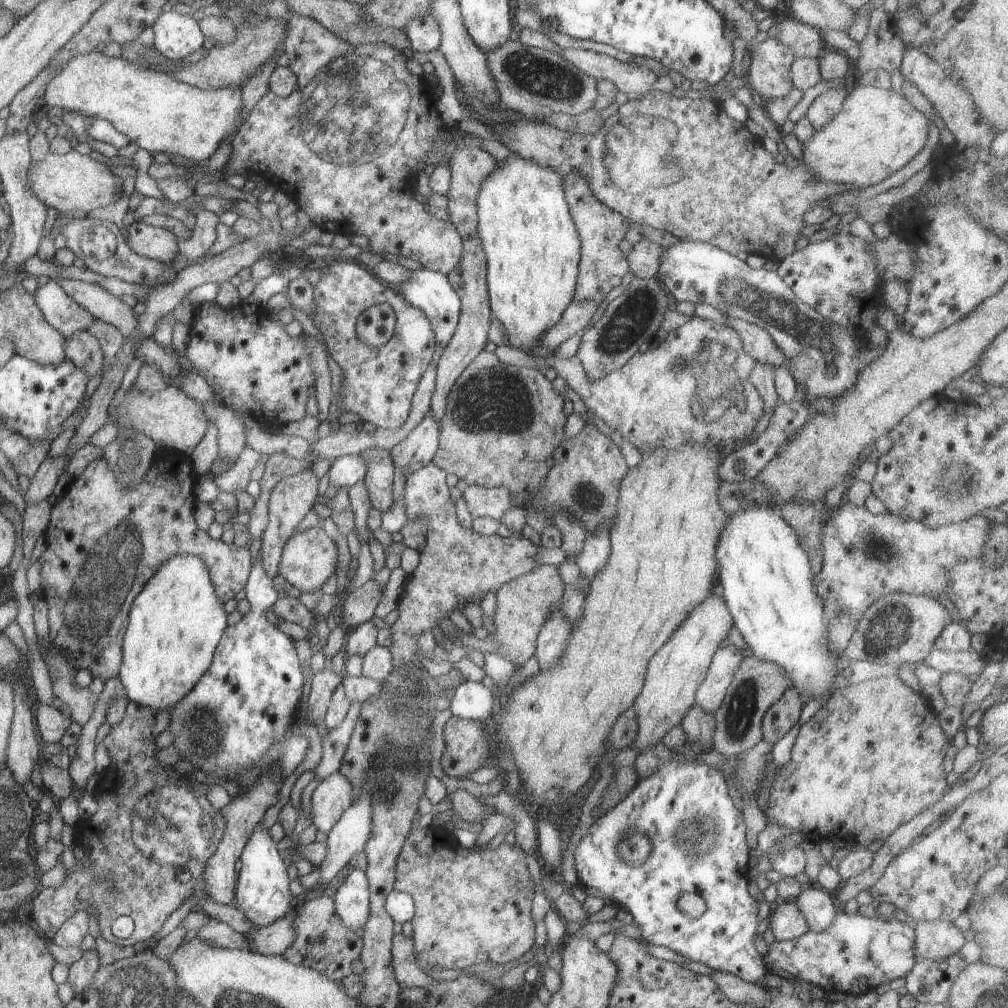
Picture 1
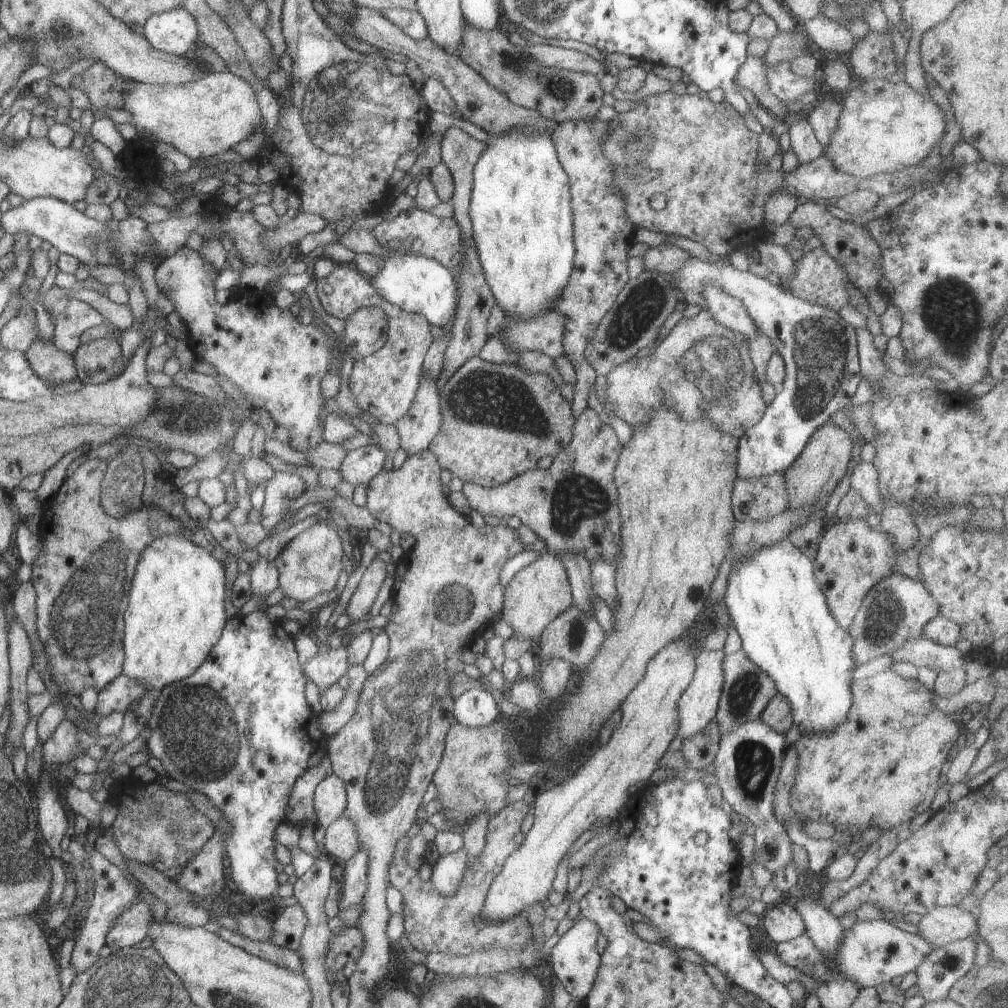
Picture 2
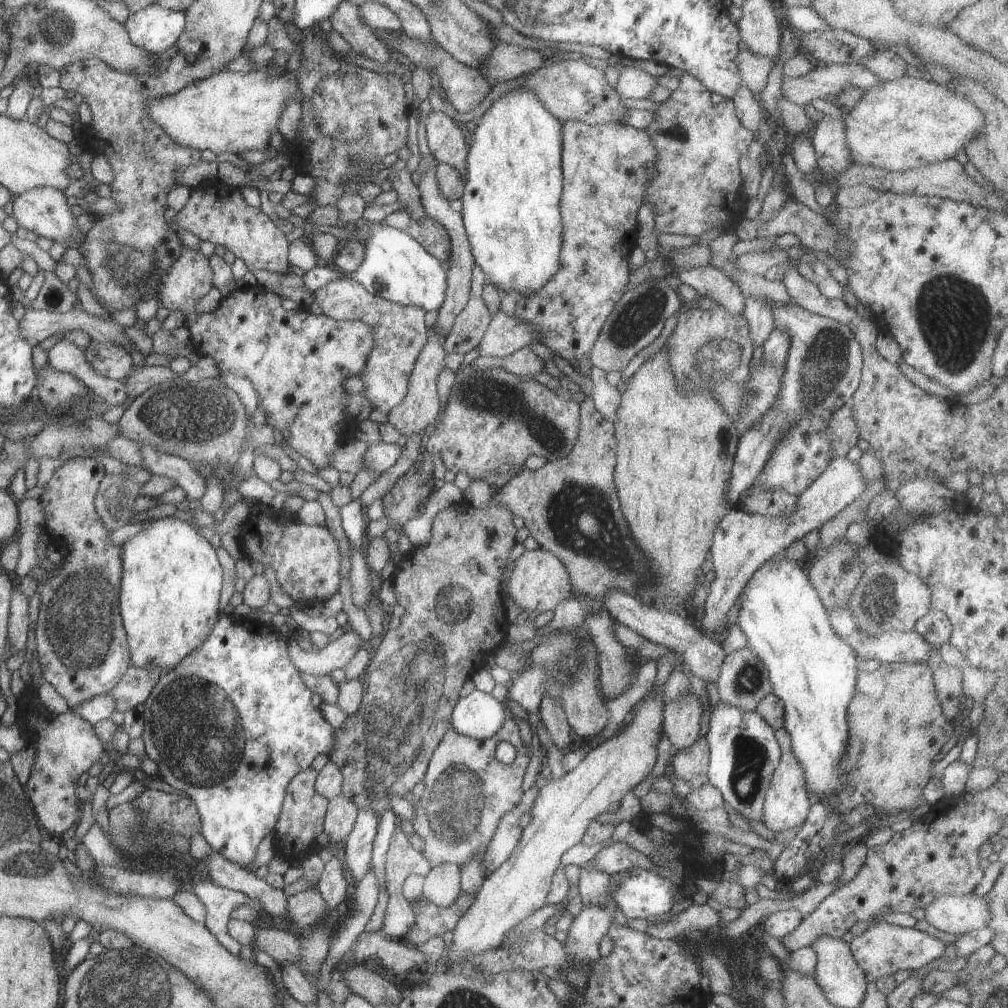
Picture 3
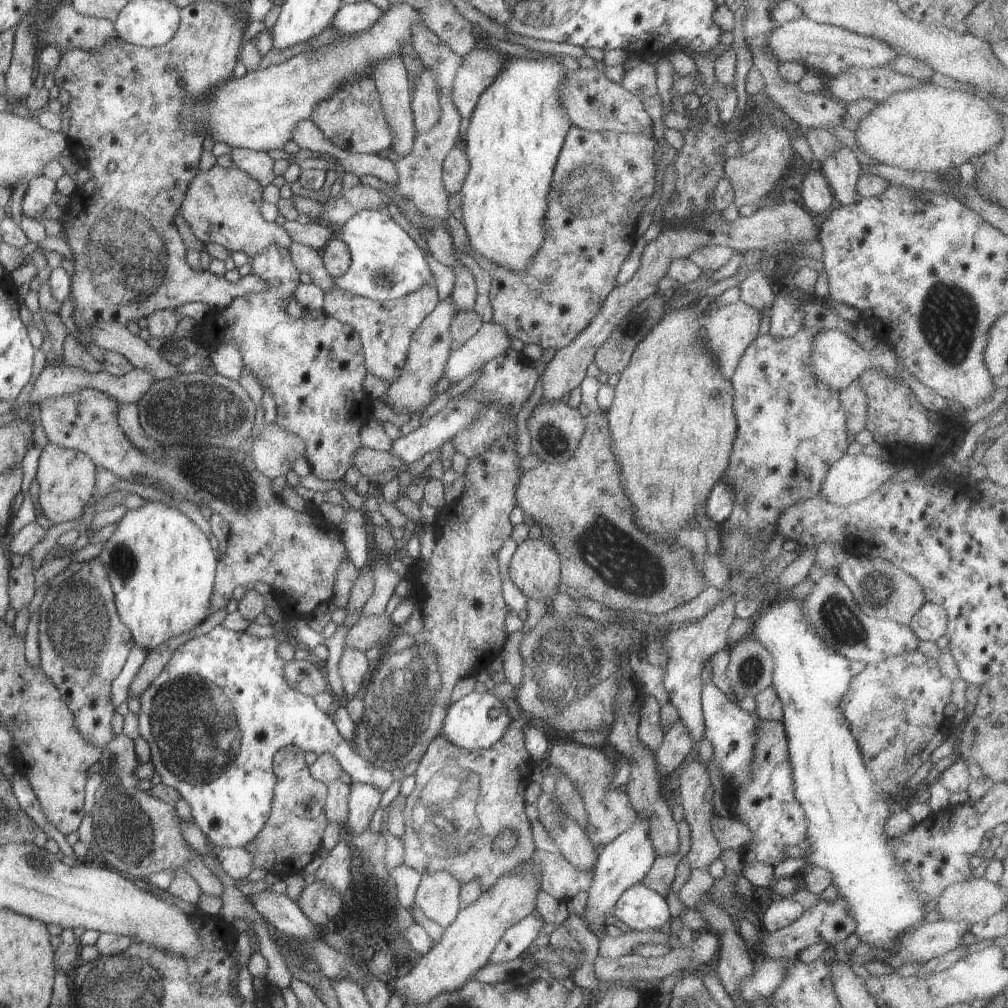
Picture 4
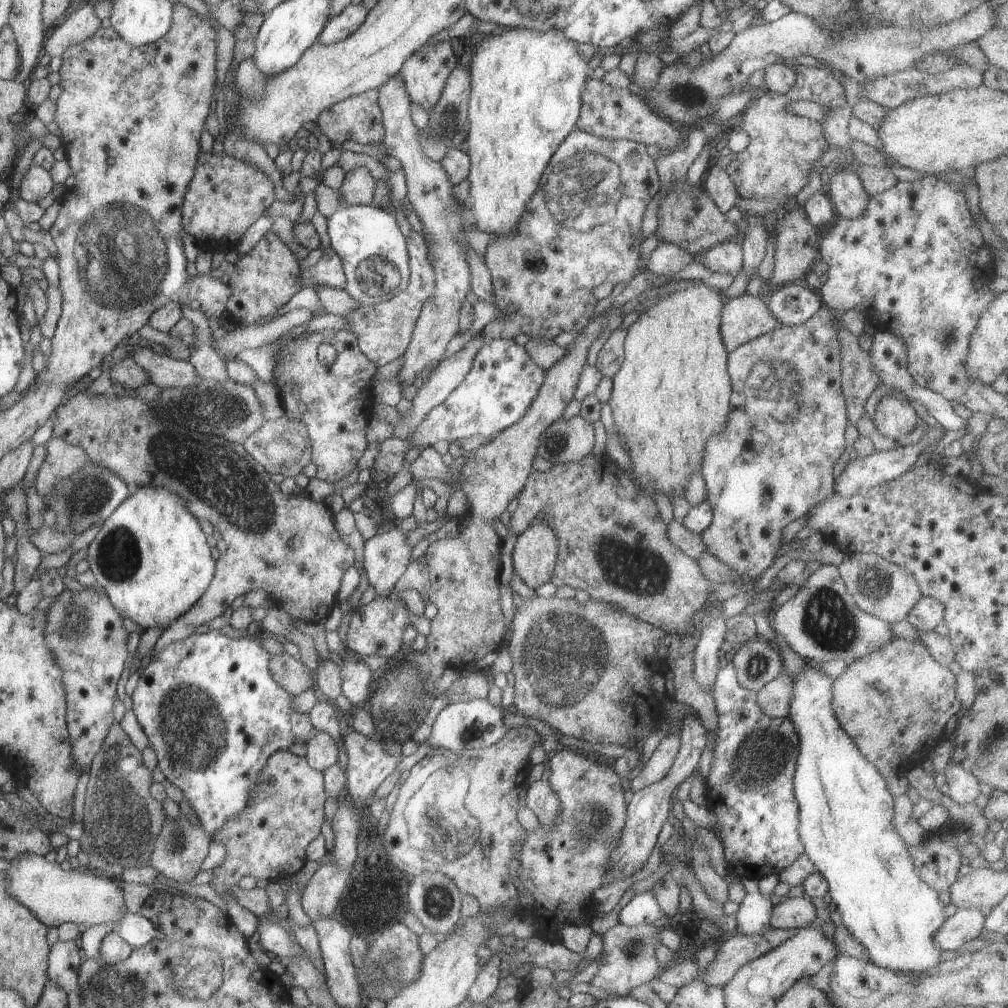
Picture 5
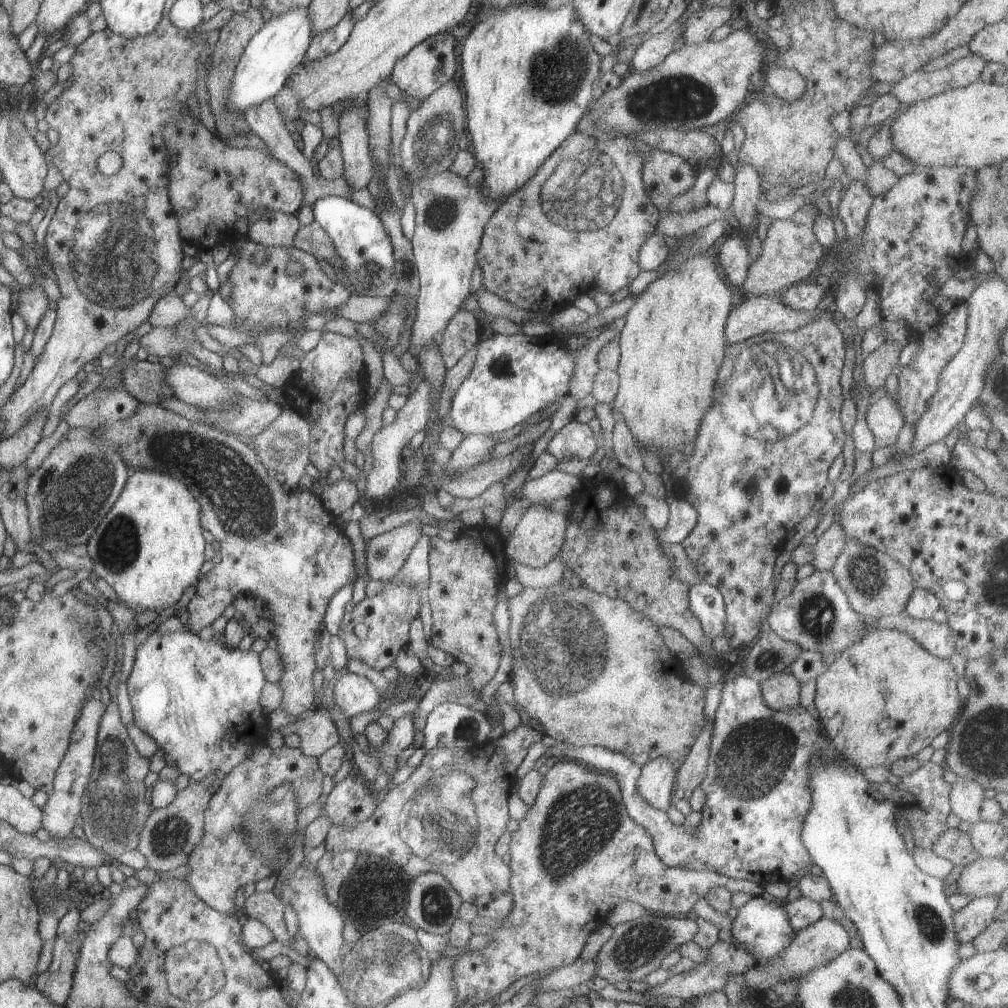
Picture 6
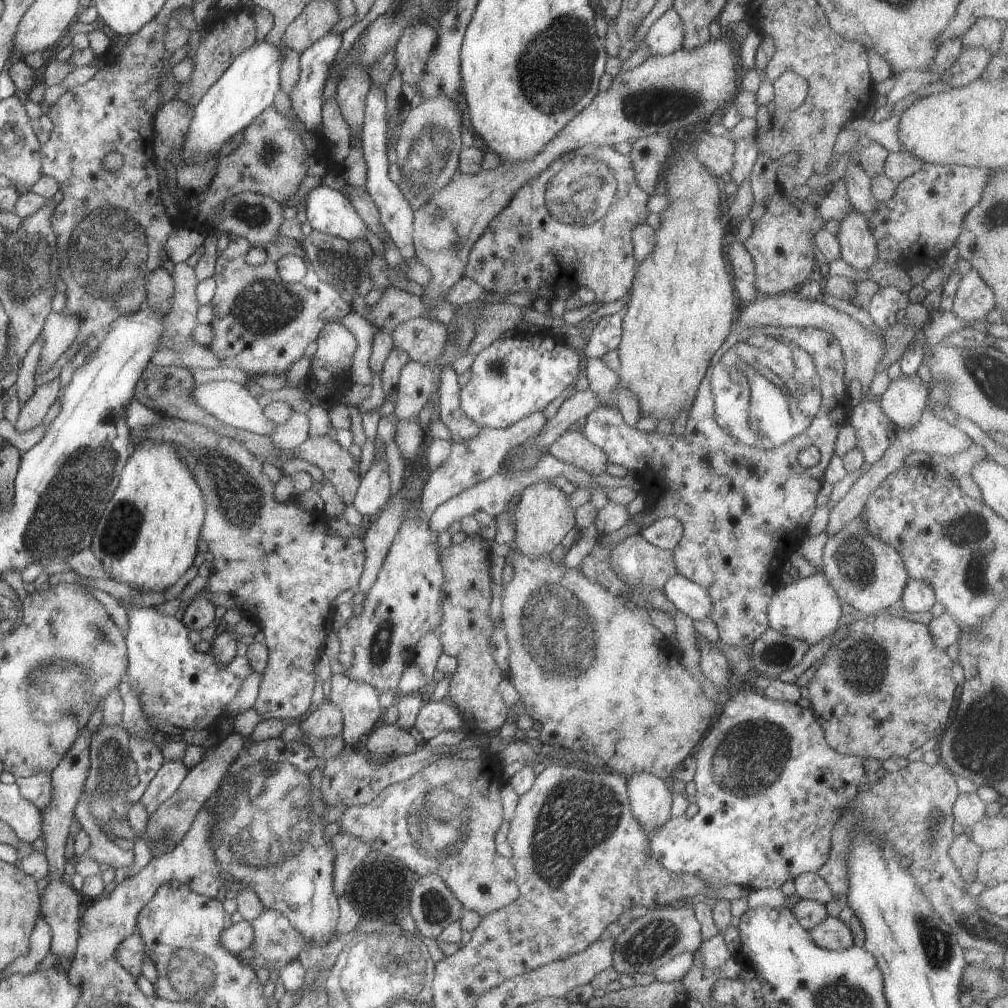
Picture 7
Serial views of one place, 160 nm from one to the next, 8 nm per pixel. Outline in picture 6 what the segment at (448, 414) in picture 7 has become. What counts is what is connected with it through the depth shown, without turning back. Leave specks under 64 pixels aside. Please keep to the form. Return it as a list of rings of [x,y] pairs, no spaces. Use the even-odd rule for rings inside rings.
[[[468,310],[459,312],[448,322],[438,350],[447,369],[456,364],[479,342],[481,326]]]

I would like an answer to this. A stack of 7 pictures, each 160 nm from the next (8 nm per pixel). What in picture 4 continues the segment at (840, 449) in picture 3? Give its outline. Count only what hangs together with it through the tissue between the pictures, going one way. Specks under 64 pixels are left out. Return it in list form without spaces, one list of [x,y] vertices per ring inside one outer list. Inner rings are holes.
[[[854,380],[848,388],[840,390],[840,403],[846,412],[846,431],[856,435],[866,428],[869,401],[866,392],[860,388],[859,380]]]

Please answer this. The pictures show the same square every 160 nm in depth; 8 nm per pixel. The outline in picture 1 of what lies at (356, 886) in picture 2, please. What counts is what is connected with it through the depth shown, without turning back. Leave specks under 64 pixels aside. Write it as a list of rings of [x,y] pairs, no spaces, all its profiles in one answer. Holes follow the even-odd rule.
[[[361,869],[352,870],[346,881],[332,894],[335,911],[342,924],[350,930],[358,930],[370,916],[370,893],[367,874]]]

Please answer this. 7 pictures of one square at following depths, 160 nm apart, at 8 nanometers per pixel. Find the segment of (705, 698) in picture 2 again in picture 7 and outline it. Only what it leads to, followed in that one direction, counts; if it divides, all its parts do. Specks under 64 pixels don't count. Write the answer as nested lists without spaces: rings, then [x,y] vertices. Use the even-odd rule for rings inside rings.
[[[637,772],[627,779],[627,795],[632,814],[650,834],[670,819],[670,782],[651,772]]]

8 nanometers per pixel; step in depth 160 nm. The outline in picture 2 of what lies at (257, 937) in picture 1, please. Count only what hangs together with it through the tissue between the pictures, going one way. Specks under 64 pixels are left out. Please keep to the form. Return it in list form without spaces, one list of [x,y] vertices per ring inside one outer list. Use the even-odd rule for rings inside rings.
[[[299,903],[284,908],[274,923],[271,942],[290,951],[300,948],[301,939],[307,926],[307,917]]]

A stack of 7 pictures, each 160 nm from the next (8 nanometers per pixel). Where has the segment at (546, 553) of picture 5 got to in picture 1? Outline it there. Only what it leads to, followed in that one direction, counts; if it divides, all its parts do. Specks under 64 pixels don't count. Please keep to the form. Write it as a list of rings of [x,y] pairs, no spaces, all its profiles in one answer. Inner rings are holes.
[[[538,565],[534,571],[503,584],[495,592],[497,605],[492,617],[494,631],[485,637],[487,640],[496,640],[500,645],[500,648],[494,653],[500,653],[517,669],[532,658],[539,630],[544,624],[545,618],[548,618],[556,607],[560,607],[565,585],[556,565]]]

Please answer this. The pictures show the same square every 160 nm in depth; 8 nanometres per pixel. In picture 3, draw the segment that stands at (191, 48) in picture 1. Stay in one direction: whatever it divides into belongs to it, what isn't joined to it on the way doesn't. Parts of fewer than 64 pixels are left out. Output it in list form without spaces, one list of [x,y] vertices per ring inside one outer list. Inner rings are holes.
[[[151,5],[130,13],[123,25],[132,44],[153,54],[163,54],[185,33],[186,15],[181,11]]]

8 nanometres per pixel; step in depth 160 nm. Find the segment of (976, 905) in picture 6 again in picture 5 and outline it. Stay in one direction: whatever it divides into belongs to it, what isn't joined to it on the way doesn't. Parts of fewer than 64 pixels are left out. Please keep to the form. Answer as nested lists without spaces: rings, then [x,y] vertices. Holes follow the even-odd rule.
[[[978,908],[958,909],[934,934],[934,944],[942,950],[958,951],[964,944],[984,933],[988,916]]]

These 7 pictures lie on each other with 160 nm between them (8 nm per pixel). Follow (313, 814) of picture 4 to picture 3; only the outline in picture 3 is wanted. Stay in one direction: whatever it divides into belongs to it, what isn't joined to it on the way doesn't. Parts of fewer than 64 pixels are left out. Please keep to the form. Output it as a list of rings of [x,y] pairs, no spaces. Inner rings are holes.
[[[312,767],[298,772],[290,782],[289,789],[286,790],[284,809],[281,817],[278,818],[278,830],[276,830],[276,855],[288,862],[290,867],[294,862],[302,862],[307,855],[306,852],[312,848],[314,838],[322,832],[324,824],[324,814],[327,814],[329,799],[316,790],[318,772]]]

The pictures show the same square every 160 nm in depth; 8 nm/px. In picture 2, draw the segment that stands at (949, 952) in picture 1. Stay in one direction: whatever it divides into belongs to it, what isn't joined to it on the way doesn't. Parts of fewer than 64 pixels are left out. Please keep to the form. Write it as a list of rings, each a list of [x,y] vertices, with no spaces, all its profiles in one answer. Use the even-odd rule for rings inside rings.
[[[938,907],[922,917],[917,924],[918,934],[936,949],[954,940],[964,939],[977,932],[977,919],[961,907]]]

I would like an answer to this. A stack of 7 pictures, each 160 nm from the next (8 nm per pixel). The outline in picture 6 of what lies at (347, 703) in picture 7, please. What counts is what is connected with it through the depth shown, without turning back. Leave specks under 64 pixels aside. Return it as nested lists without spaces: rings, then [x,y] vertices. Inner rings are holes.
[[[352,673],[335,680],[334,700],[343,715],[349,717],[374,710],[384,704],[382,694],[368,678]]]

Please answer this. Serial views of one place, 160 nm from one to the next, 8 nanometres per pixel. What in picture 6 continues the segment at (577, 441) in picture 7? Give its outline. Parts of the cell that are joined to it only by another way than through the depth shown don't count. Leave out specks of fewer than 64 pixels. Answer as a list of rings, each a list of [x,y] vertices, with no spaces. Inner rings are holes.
[[[577,418],[568,422],[548,443],[548,453],[558,460],[571,461],[574,458],[591,460],[599,448],[599,438],[588,423]]]

